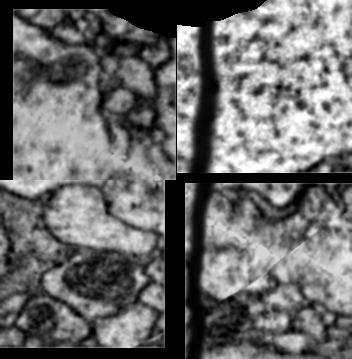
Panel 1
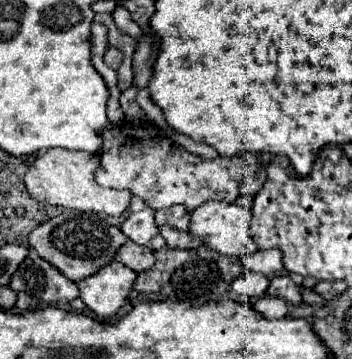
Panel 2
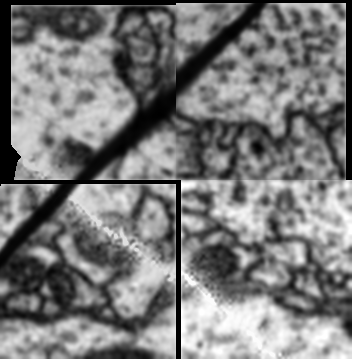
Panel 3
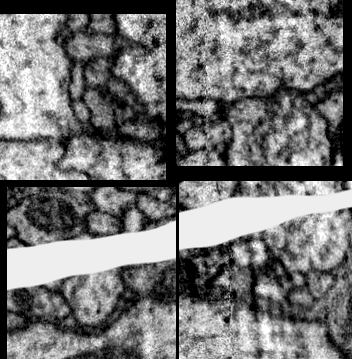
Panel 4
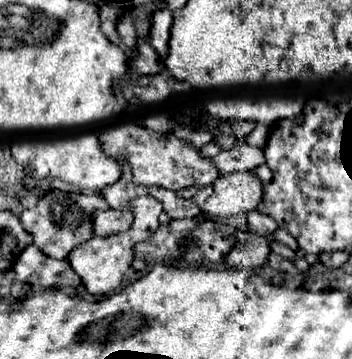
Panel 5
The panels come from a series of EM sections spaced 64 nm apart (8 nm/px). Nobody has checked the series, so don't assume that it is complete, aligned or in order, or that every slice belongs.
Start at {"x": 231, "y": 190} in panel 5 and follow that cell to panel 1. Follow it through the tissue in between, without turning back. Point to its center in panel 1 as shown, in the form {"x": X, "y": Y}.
{"x": 216, "y": 274}

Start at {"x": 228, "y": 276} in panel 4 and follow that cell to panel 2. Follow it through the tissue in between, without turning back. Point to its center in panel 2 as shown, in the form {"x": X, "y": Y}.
{"x": 251, "y": 286}

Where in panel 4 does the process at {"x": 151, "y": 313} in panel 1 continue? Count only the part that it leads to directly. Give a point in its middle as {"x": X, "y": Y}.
{"x": 94, "y": 293}

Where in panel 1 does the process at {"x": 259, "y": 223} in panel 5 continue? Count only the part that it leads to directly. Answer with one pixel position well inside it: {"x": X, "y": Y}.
{"x": 287, "y": 298}

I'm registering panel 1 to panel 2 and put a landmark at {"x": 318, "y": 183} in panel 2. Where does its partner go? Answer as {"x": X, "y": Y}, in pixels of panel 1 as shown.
{"x": 298, "y": 215}

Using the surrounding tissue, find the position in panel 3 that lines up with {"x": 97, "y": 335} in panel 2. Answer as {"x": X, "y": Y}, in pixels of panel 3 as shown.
{"x": 124, "y": 342}

